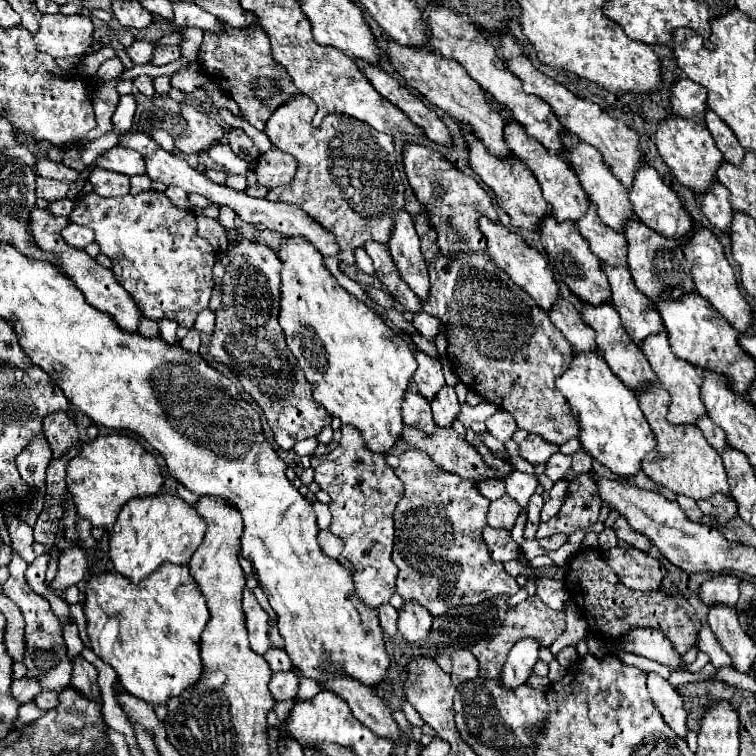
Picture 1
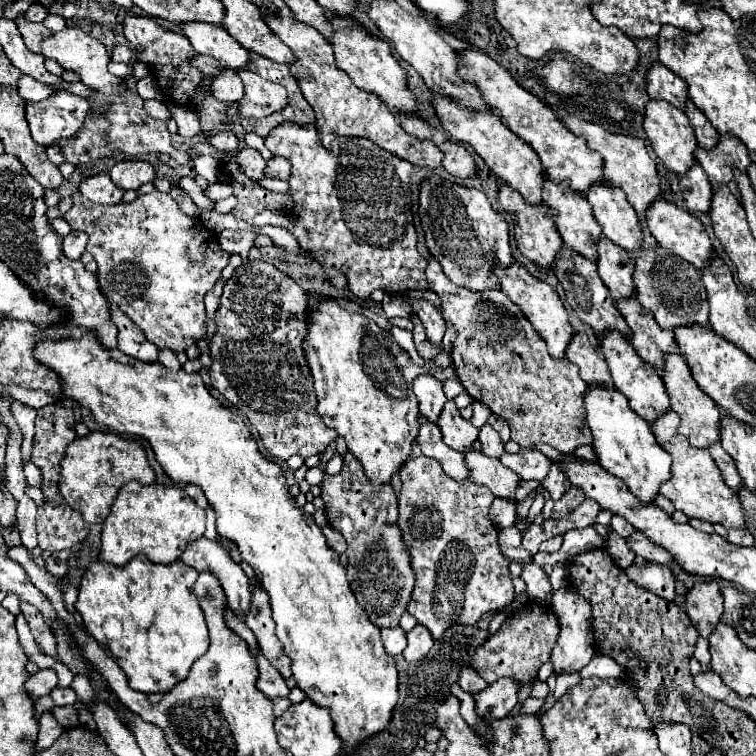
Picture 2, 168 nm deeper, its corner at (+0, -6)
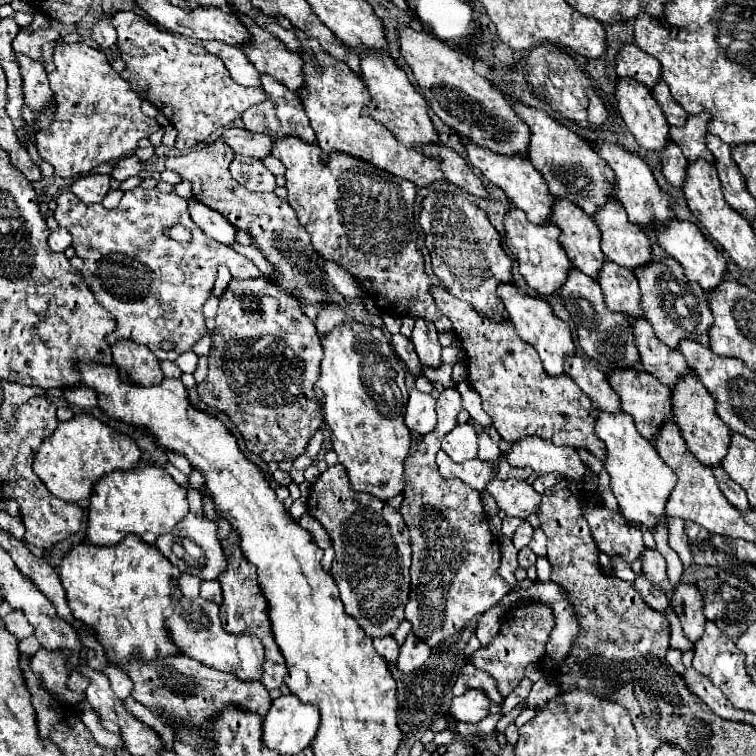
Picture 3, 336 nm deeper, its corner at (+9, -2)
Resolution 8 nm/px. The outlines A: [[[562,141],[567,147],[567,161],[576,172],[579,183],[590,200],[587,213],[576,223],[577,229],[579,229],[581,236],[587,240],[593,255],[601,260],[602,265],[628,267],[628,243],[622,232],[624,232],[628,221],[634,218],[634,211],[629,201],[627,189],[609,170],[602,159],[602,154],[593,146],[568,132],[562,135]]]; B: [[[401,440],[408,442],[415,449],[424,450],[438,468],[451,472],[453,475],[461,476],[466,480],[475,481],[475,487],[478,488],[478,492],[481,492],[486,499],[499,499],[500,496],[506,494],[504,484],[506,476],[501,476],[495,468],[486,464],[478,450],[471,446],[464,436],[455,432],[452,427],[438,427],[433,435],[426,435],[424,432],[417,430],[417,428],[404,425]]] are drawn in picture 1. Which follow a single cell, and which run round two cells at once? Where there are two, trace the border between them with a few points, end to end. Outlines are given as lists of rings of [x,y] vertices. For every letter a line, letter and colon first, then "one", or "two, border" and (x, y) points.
A: two, border (590, 203), (594, 205), (596, 214), (606, 225), (621, 233)
B: two, border (503, 481), (494, 477), (475, 482)

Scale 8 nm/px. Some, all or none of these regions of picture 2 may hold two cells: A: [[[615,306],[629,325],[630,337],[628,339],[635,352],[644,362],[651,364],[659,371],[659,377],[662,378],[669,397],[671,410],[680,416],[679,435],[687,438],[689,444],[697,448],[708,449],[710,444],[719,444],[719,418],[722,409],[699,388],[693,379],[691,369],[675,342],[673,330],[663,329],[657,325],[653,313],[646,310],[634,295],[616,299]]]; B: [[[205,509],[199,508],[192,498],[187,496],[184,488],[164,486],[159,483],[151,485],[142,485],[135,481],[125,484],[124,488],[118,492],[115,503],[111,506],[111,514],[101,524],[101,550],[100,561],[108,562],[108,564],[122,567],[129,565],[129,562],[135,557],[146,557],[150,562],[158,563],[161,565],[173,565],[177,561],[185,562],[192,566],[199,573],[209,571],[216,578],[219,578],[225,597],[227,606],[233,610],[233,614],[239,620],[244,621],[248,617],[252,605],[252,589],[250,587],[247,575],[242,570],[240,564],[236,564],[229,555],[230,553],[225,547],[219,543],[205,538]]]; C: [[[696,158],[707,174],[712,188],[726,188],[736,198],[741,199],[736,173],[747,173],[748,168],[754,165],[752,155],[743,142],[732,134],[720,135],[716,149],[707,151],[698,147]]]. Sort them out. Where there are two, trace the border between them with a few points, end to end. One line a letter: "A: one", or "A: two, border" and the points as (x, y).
A: two, border (681, 354), (667, 352), (662, 357), (663, 364), (659, 372)
B: two, border (203, 536), (194, 541), (182, 553), (181, 560)
C: one

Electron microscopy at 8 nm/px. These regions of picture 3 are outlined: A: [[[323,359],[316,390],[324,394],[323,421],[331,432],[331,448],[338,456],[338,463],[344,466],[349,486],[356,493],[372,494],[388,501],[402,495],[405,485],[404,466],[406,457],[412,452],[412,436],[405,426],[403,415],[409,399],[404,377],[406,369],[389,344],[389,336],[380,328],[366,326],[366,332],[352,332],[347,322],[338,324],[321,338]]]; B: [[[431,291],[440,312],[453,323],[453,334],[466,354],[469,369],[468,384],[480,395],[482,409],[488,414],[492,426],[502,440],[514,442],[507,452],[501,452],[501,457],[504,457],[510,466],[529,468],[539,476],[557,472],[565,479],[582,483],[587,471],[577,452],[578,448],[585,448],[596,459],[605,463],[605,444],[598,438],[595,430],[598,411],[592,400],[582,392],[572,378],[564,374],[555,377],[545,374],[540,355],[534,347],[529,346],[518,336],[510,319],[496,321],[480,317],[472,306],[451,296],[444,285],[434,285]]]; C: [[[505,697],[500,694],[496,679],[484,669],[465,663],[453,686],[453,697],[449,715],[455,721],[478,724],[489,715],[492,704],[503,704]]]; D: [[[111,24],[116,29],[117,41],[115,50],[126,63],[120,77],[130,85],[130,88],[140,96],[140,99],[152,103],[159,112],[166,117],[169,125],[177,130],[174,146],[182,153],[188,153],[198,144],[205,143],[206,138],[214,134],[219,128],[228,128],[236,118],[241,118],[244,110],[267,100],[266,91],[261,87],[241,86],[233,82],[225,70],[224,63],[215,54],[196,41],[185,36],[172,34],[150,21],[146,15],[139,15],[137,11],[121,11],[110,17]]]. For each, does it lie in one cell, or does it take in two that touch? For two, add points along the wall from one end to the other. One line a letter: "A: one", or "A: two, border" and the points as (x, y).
A: one
B: two, border (514, 442), (521, 437), (535, 435), (555, 444), (570, 445), (576, 449)
C: two, border (453, 697), (460, 695), (466, 689), (474, 688), (479, 689), (490, 703)
D: one

